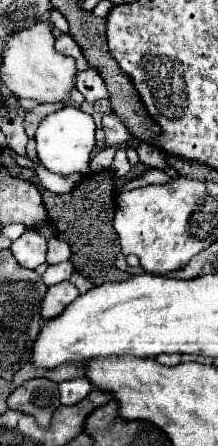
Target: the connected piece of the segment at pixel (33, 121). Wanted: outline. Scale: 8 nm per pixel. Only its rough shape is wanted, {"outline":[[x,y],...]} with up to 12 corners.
{"outline":[[38,105],[24,115],[24,129],[34,137],[36,127],[46,115],[64,105]]}

